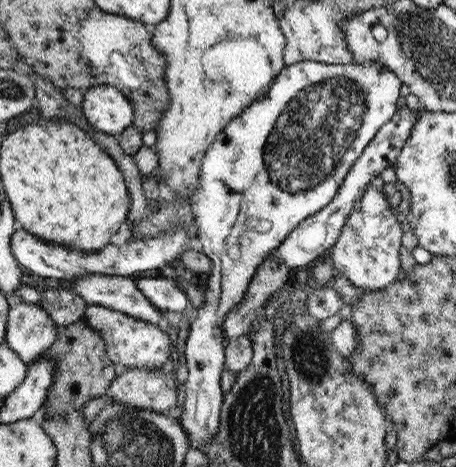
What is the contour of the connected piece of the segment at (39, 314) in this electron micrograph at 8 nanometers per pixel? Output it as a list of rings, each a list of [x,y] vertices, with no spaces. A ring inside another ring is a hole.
[[[15,302],[8,324],[8,346],[27,364],[34,363],[58,338],[57,324],[41,306]]]

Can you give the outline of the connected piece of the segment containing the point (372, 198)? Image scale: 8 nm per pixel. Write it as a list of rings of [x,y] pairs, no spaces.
[[[380,175],[372,178],[364,196],[348,216],[348,220],[340,232],[341,235],[325,258],[335,268],[337,274],[344,276],[352,285],[362,291],[381,292],[392,286],[396,282],[402,266],[402,260],[400,260],[400,250],[402,249],[400,247],[400,236],[402,236],[400,223],[402,222],[398,221],[397,210],[388,201],[387,194],[384,193],[384,186],[386,184]]]

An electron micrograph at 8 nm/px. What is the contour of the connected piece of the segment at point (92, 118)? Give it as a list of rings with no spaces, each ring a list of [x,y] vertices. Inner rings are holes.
[[[110,85],[85,90],[80,106],[88,122],[110,137],[134,124],[134,105],[123,92]]]

